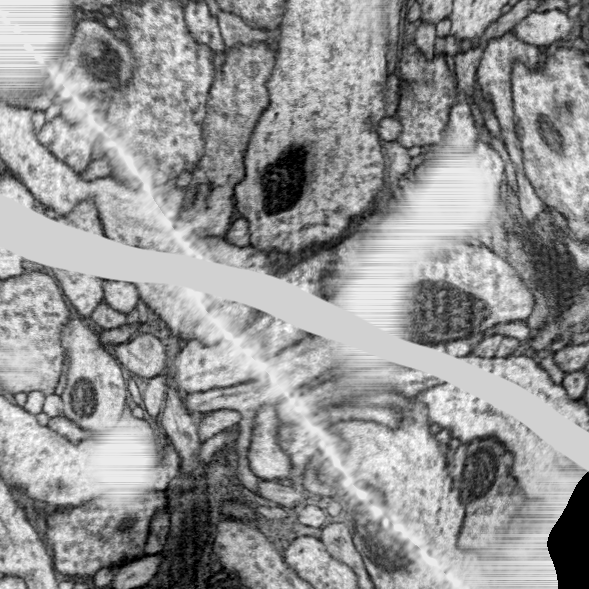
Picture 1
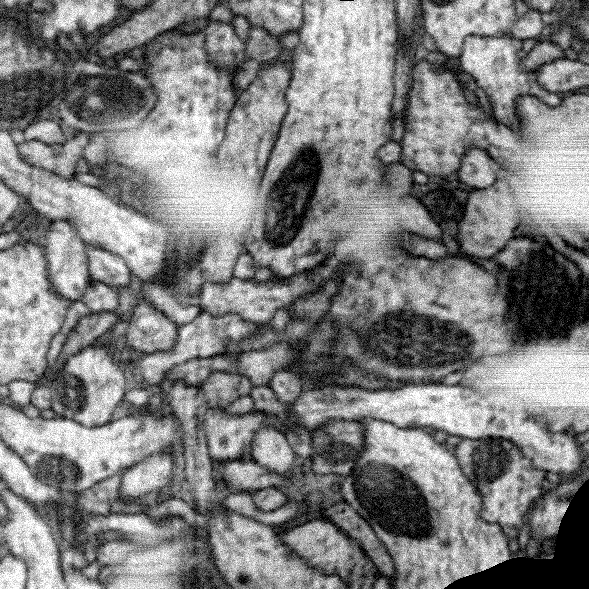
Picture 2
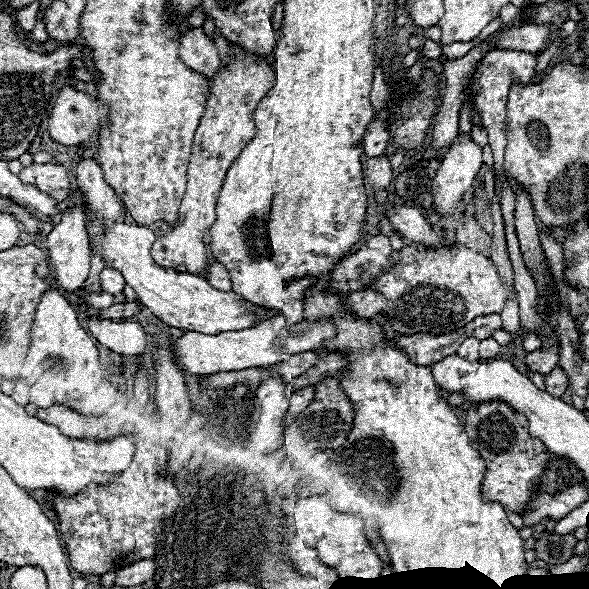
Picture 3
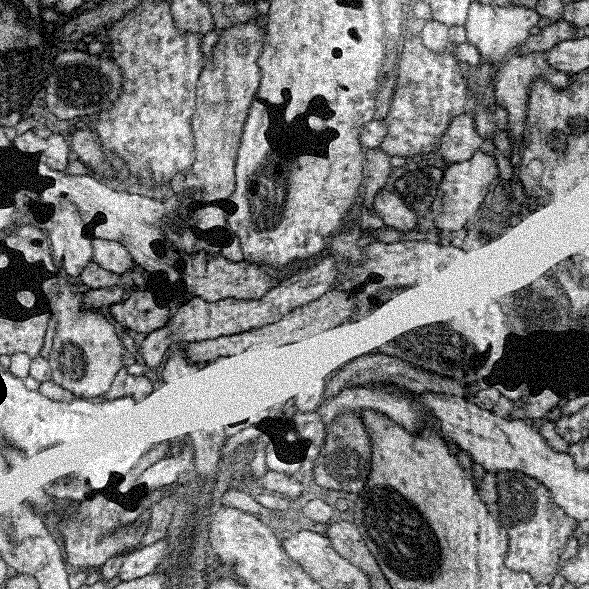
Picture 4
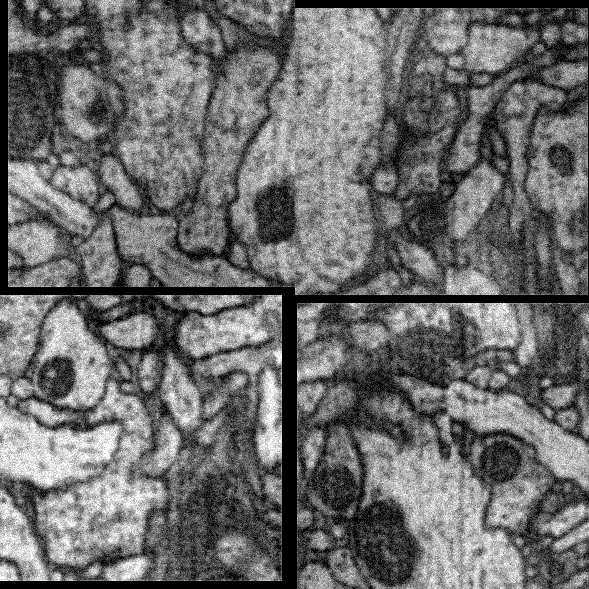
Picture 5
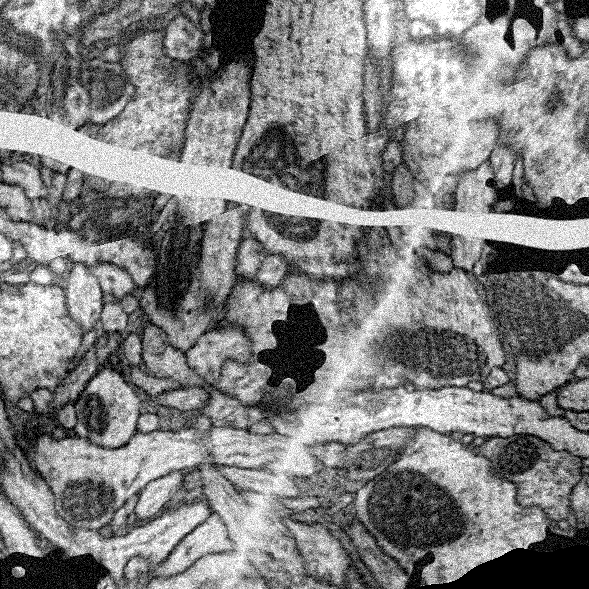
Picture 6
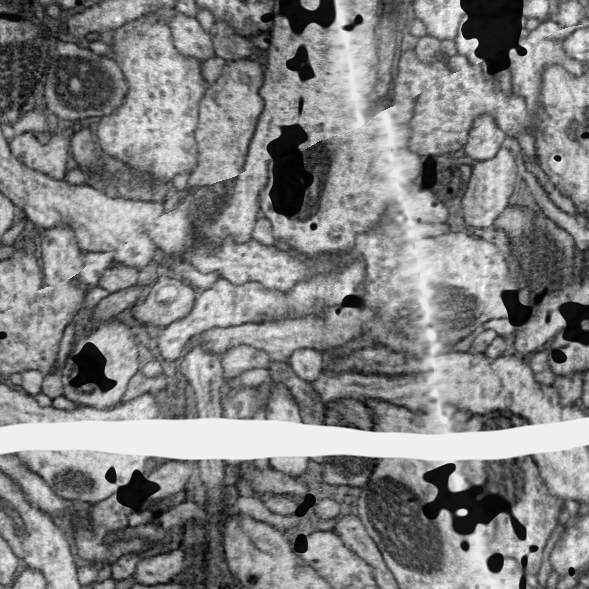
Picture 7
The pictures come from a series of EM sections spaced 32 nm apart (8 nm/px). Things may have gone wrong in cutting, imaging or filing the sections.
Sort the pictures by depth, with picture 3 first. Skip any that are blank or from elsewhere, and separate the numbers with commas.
3, 5, 1, 4, 7, 2, 6

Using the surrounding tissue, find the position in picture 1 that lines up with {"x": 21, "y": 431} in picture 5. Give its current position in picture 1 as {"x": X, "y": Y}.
{"x": 46, "y": 449}

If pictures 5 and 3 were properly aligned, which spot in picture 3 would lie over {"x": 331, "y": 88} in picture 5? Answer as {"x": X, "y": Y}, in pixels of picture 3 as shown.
{"x": 327, "y": 52}

